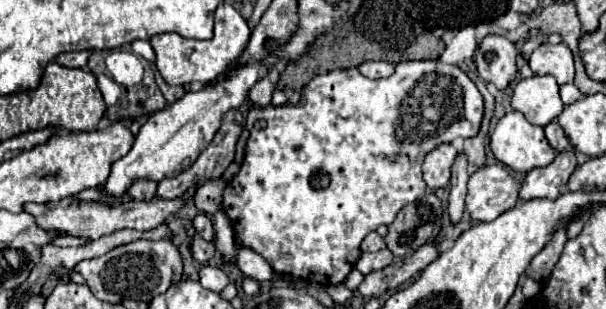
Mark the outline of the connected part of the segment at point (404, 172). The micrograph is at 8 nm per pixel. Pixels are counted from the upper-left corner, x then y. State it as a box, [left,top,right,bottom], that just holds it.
[220,61,484,285]

